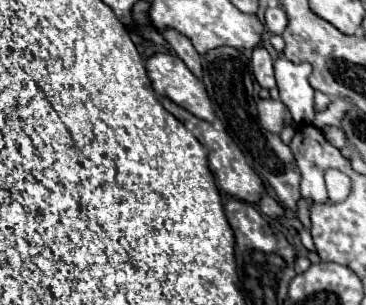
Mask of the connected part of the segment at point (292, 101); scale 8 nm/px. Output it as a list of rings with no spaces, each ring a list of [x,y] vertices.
[[[281,57],[275,61],[275,79],[281,93],[281,101],[287,105],[291,117],[299,125],[313,123],[315,107],[313,107],[313,87],[309,85],[309,63],[291,63]]]

